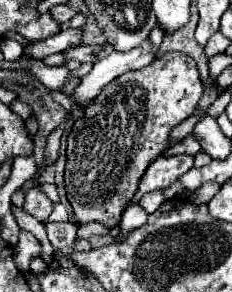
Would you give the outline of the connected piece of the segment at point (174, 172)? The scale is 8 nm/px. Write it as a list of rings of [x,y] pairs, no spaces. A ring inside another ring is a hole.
[[[187,154],[169,156],[169,158],[159,156],[157,160],[153,160],[149,164],[147,172],[143,174],[143,180],[139,180],[139,188],[137,188],[135,196],[131,198],[131,204],[139,204],[139,200],[147,192],[169,188],[171,184],[175,184],[179,180],[179,176],[183,176],[191,168],[193,168],[193,156],[187,156]]]

